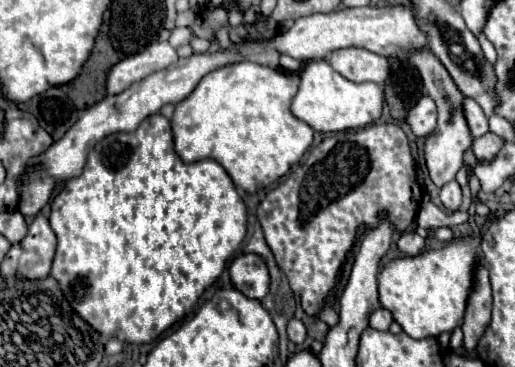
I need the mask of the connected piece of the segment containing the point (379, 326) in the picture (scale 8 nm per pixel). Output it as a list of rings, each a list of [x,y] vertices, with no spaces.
[[[380,306],[380,310],[376,310],[370,318],[370,326],[376,328],[376,330],[388,330],[392,324],[392,314]]]

